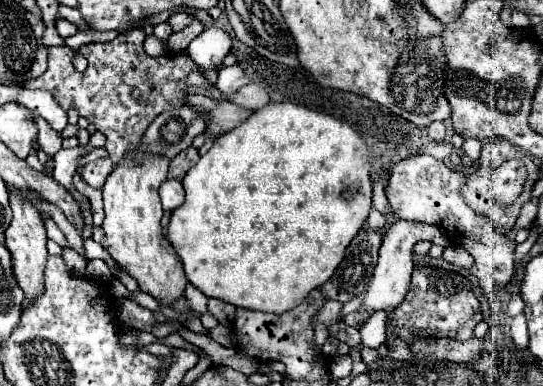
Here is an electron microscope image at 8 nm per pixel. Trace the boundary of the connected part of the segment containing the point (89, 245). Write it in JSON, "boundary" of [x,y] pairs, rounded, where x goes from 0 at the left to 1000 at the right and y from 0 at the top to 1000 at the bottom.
{"boundary":[[[162,617],[153,627],[157,661],[162,674],[188,671],[193,674],[203,694],[212,692],[212,676],[204,668],[203,658],[186,637],[186,632]]]}

